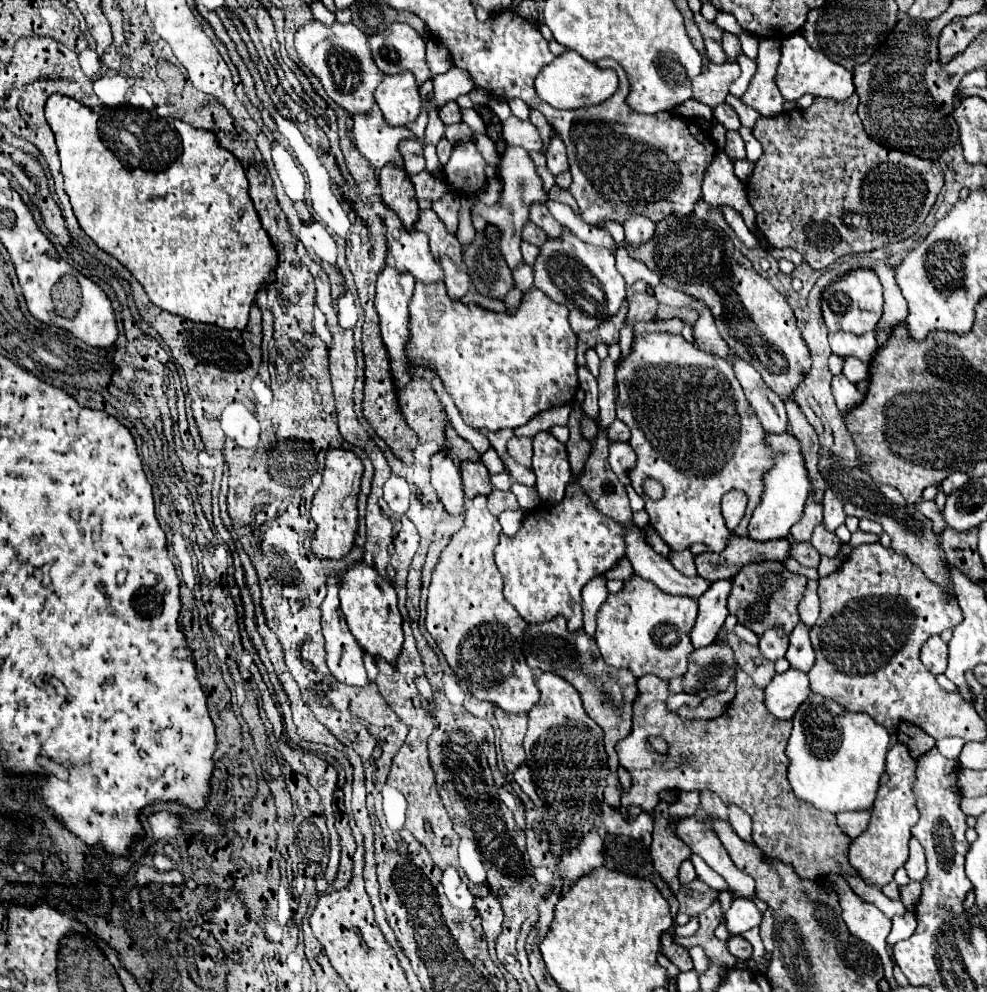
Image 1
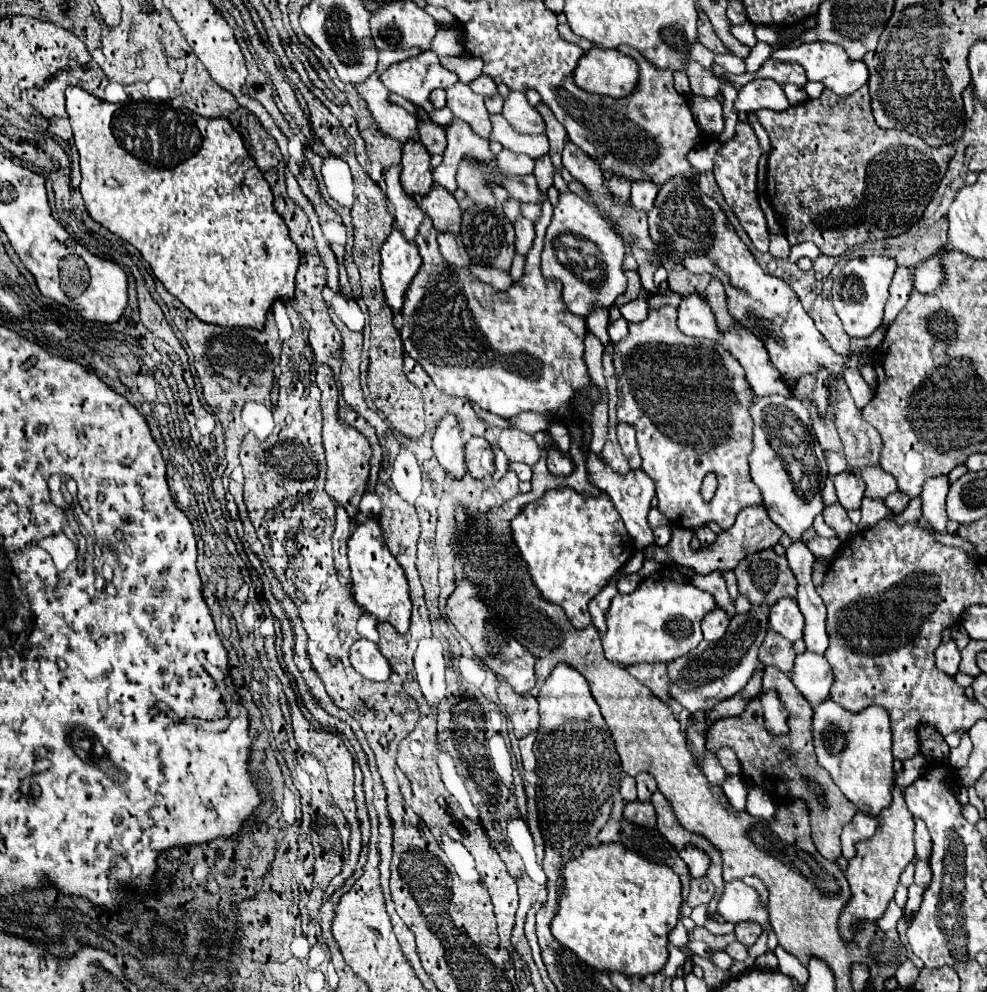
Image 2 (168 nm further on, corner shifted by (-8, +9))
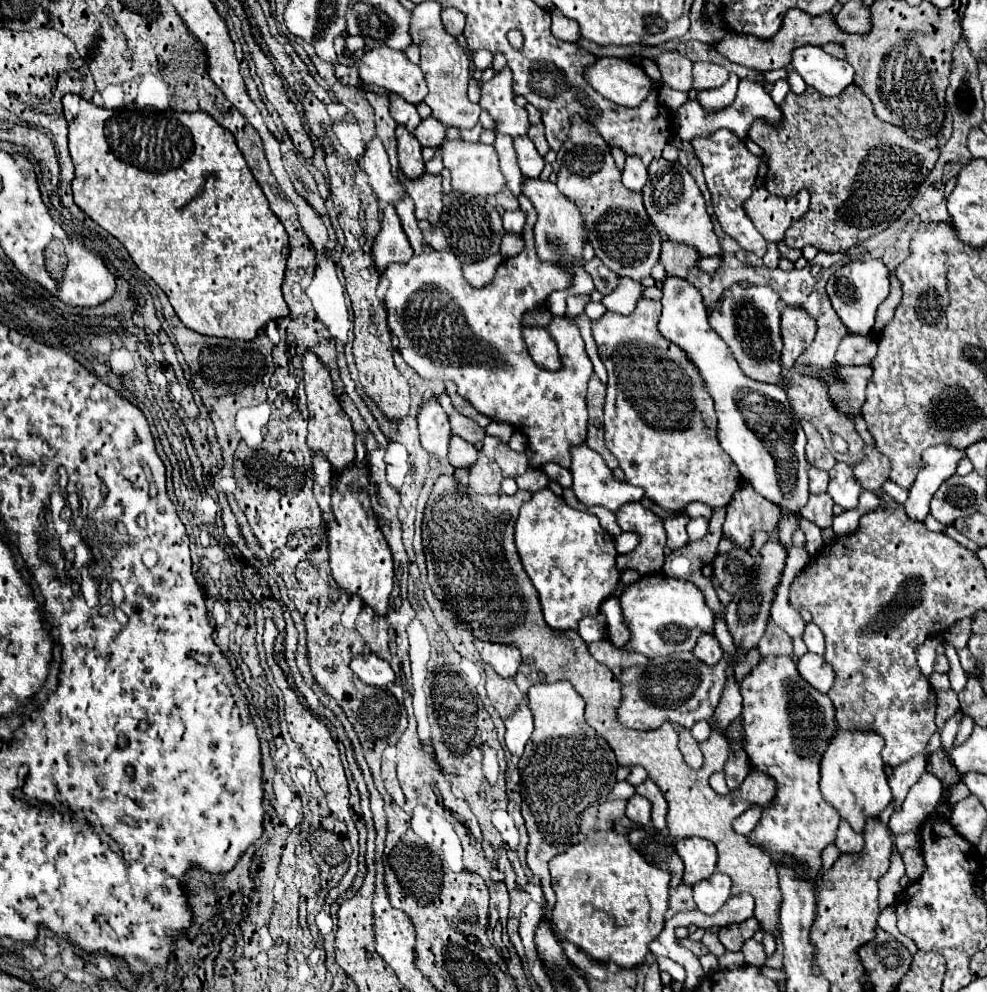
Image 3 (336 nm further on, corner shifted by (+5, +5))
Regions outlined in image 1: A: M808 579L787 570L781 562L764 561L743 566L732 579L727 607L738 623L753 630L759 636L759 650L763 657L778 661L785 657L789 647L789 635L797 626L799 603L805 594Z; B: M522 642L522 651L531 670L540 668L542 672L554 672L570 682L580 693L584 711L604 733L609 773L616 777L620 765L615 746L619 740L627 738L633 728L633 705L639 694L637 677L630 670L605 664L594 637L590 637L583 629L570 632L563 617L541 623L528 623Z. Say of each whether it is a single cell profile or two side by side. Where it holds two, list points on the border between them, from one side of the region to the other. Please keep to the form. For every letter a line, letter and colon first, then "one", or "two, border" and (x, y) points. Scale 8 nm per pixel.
A: two, border (789, 634), (780, 626), (772, 626), (759, 636)
B: one

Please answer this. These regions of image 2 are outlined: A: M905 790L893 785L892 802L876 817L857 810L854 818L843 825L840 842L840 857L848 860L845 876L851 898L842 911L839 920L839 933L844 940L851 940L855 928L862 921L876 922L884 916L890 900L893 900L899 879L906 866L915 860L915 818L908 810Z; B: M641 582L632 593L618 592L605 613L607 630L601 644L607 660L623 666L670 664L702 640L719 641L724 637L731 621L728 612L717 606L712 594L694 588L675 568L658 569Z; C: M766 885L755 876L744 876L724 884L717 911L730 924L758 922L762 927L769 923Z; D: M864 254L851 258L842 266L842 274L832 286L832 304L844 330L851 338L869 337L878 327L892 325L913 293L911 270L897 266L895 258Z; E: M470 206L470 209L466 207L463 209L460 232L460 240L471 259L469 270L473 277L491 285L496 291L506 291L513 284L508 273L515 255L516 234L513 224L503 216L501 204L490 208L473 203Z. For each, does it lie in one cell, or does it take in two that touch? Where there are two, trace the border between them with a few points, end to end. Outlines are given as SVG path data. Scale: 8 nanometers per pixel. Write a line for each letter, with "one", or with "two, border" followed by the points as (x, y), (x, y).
A: two, border (876, 817), (877, 824), (873, 834), (854, 845), (855, 854), (848, 860)
B: two, border (716, 606), (700, 621), (703, 639)
C: two, border (742, 879), (755, 890), (760, 899), (766, 904)
D: two, border (897, 266), (894, 269), (889, 284), (881, 325)
E: two, border (471, 264), (491, 266), (507, 273)

